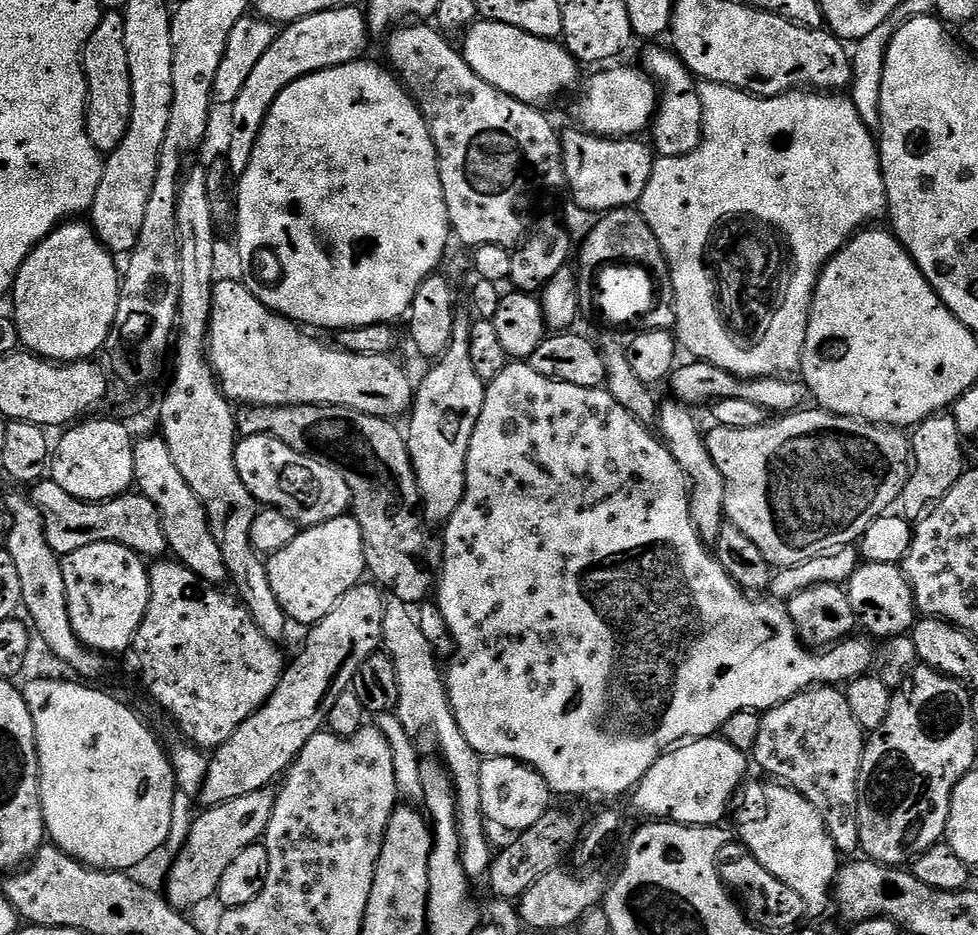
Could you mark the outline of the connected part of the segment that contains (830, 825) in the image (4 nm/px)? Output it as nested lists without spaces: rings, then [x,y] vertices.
[[[813,686],[804,692],[799,692],[794,698],[790,698],[786,702],[782,702],[778,706],[767,709],[760,717],[760,729],[758,730],[758,742],[753,746],[750,753],[751,759],[764,772],[769,772],[769,777],[775,778],[782,785],[787,785],[795,791],[805,796],[820,812],[820,816],[824,819],[825,826],[828,828],[829,834],[836,844],[836,848],[840,854],[846,852],[861,851],[860,846],[860,767],[862,766],[862,758],[864,757],[864,746],[866,743],[866,733],[861,728],[858,718],[854,718],[854,710],[850,710],[850,702],[847,695],[839,687],[836,686]]]

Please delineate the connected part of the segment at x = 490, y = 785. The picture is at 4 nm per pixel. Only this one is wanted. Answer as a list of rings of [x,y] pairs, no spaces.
[[[505,756],[485,757],[481,761],[479,782],[481,786],[481,808],[485,819],[514,834],[524,831],[527,825],[536,825],[539,818],[551,809],[552,793],[540,772],[520,761]]]

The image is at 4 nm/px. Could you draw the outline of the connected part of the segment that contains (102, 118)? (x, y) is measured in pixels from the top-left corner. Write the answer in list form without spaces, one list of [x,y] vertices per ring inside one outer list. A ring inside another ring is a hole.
[[[108,10],[100,17],[100,25],[90,34],[84,47],[84,73],[88,79],[88,133],[90,142],[101,154],[114,151],[130,130],[132,83],[130,62],[126,58],[126,26],[123,15]]]

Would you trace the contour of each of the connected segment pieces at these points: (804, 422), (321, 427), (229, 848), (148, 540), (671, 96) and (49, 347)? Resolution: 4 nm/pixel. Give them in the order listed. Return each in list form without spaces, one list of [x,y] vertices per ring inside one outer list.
[[[810,408],[769,419],[753,429],[716,426],[706,436],[710,454],[725,479],[727,523],[746,534],[776,570],[855,545],[865,530],[901,499],[912,473],[914,457],[907,431]]]
[[[258,404],[249,412],[247,431],[251,435],[273,436],[307,456],[338,462],[347,470],[344,477],[352,491],[350,512],[364,535],[367,575],[406,605],[416,606],[428,595],[429,599],[437,587],[438,572],[428,561],[429,529],[420,509],[420,487],[405,433],[401,429],[399,432],[391,419],[362,414],[341,404]]]
[[[271,787],[254,790],[254,794],[242,794],[242,798],[230,798],[230,802],[222,802],[213,808],[204,808],[193,819],[192,829],[184,845],[175,853],[176,861],[168,872],[168,892],[166,899],[177,910],[189,910],[203,900],[212,900],[216,895],[218,886],[222,882],[222,874],[226,874],[226,866],[246,850],[246,846],[258,844],[263,841],[264,831],[270,826],[270,816],[274,814],[276,805],[276,792]]]
[[[50,478],[41,479],[33,488],[36,489],[30,492],[30,499],[44,519],[48,545],[61,558],[69,556],[74,550],[82,550],[82,546],[94,546],[94,542],[121,544],[141,558],[160,558],[163,552],[169,551],[156,503],[143,494],[125,494],[112,500],[95,502],[79,500],[66,494],[66,490],[62,490],[62,486]]]
[[[656,46],[645,47],[648,49],[644,52],[642,68],[656,81],[662,95],[658,100],[658,111],[650,125],[650,144],[657,157],[685,156],[696,149],[704,139],[704,107],[694,84],[692,88],[694,77],[683,60],[671,47],[652,47]]]
[[[64,222],[61,223],[59,228],[53,230],[41,242],[37,248],[26,258],[26,262],[18,270],[16,280],[12,283],[12,291],[10,293],[10,301],[12,300],[11,311],[14,313],[14,319],[16,322],[16,329],[20,335],[20,344],[23,345],[27,351],[43,356],[45,360],[53,362],[75,362],[77,360],[87,360],[95,357],[95,352],[105,347],[108,342],[108,336],[112,332],[112,323],[116,317],[116,311],[118,310],[118,302],[120,301],[120,282],[122,279],[121,269],[116,269],[113,253],[109,252],[107,248],[101,244],[100,239],[96,237],[95,232],[92,231],[91,223],[84,222],[84,224],[76,224],[80,222]]]

